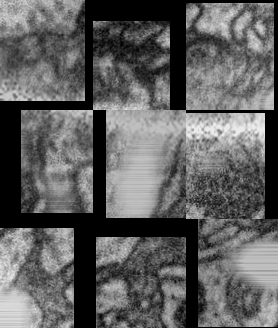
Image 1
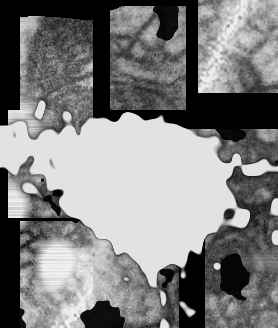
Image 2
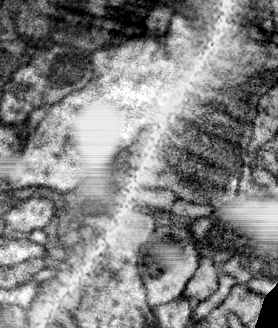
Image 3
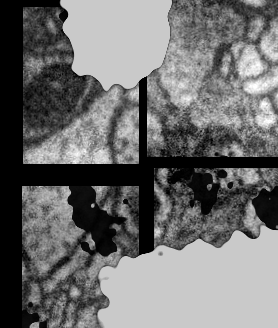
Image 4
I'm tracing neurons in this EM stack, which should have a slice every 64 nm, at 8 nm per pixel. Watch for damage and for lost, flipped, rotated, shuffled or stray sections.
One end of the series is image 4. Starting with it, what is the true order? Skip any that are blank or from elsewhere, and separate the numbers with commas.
4, 2, 1, 3

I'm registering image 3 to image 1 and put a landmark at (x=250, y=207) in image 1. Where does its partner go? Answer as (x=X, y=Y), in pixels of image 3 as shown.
(x=220, y=187)

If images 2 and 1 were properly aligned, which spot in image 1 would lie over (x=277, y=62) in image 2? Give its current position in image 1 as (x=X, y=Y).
(x=214, y=17)

